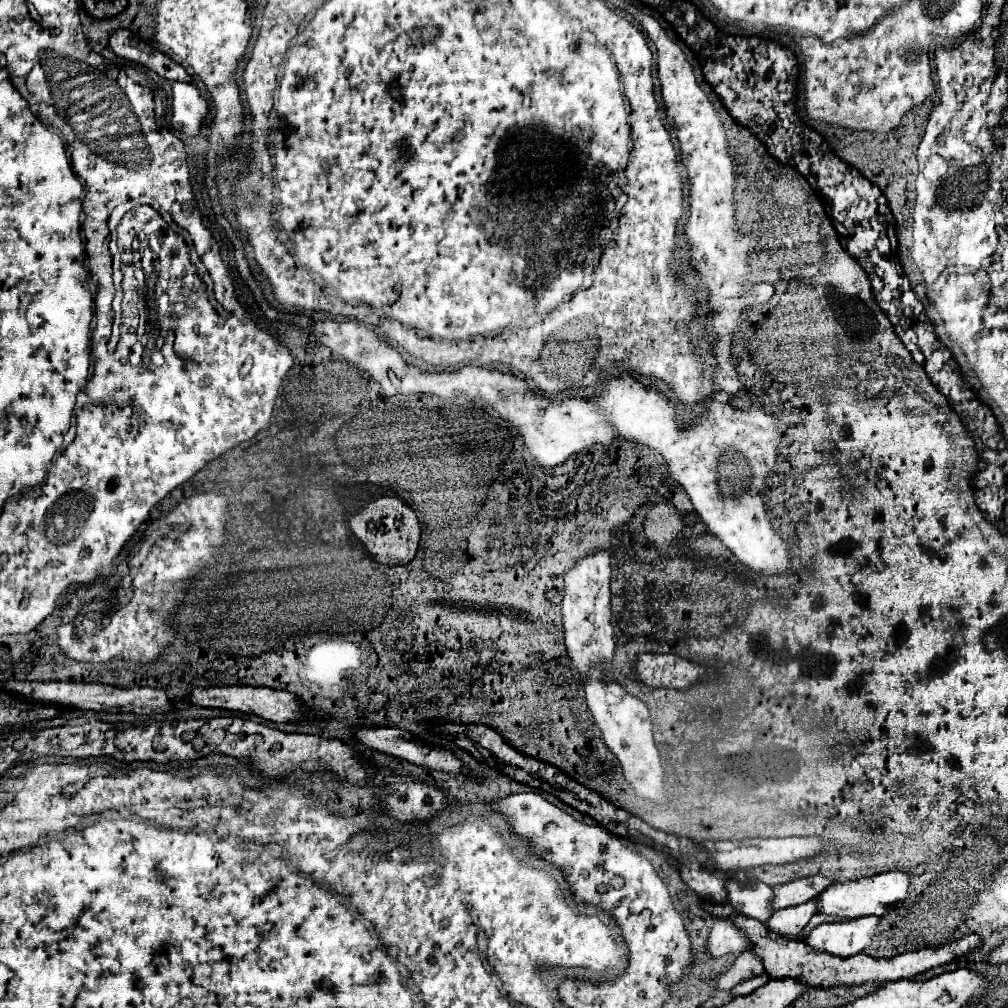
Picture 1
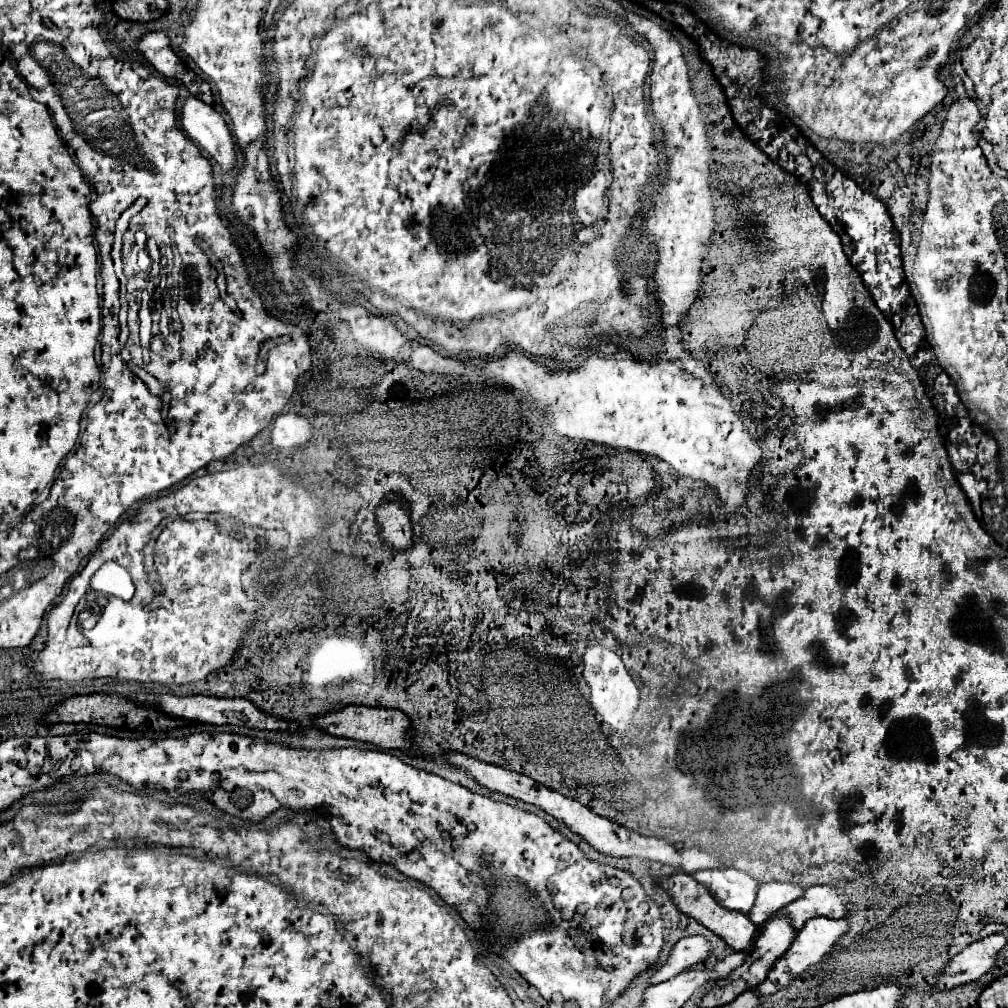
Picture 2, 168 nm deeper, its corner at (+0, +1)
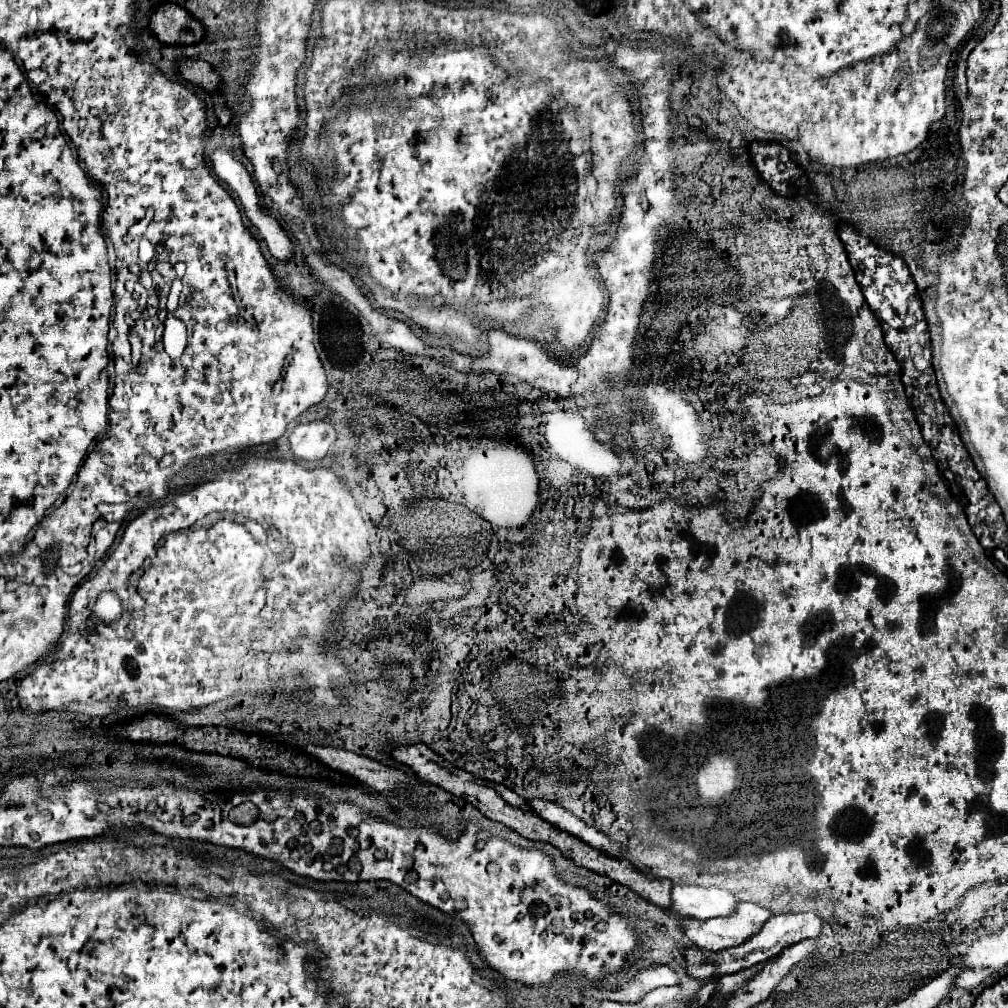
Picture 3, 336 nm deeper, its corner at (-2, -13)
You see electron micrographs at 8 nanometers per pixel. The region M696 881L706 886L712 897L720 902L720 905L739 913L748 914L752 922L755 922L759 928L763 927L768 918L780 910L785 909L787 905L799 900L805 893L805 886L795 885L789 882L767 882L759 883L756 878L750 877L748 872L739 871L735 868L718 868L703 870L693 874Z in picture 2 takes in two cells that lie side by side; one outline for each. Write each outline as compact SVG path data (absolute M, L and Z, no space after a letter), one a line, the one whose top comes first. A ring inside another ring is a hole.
M735 868L708 869L693 876L706 886L720 905L744 914L751 912L761 884L748 872Z
M779 881L762 883L748 917L761 928L774 913L799 900L804 893L805 886L795 885L795 883Z

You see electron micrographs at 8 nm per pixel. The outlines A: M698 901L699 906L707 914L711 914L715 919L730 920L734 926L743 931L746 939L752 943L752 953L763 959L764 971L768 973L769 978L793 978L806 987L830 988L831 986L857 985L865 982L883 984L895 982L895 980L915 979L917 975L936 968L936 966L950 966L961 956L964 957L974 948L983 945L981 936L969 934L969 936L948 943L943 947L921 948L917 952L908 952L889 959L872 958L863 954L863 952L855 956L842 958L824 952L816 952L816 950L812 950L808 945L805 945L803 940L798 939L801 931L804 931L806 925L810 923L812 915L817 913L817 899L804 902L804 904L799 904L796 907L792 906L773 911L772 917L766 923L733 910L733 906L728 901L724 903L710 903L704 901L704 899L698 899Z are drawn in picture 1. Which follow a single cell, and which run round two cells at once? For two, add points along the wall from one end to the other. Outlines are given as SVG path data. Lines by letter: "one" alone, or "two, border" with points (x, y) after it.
A: two, border (766, 923), (772, 931), (784, 937), (797, 938)

